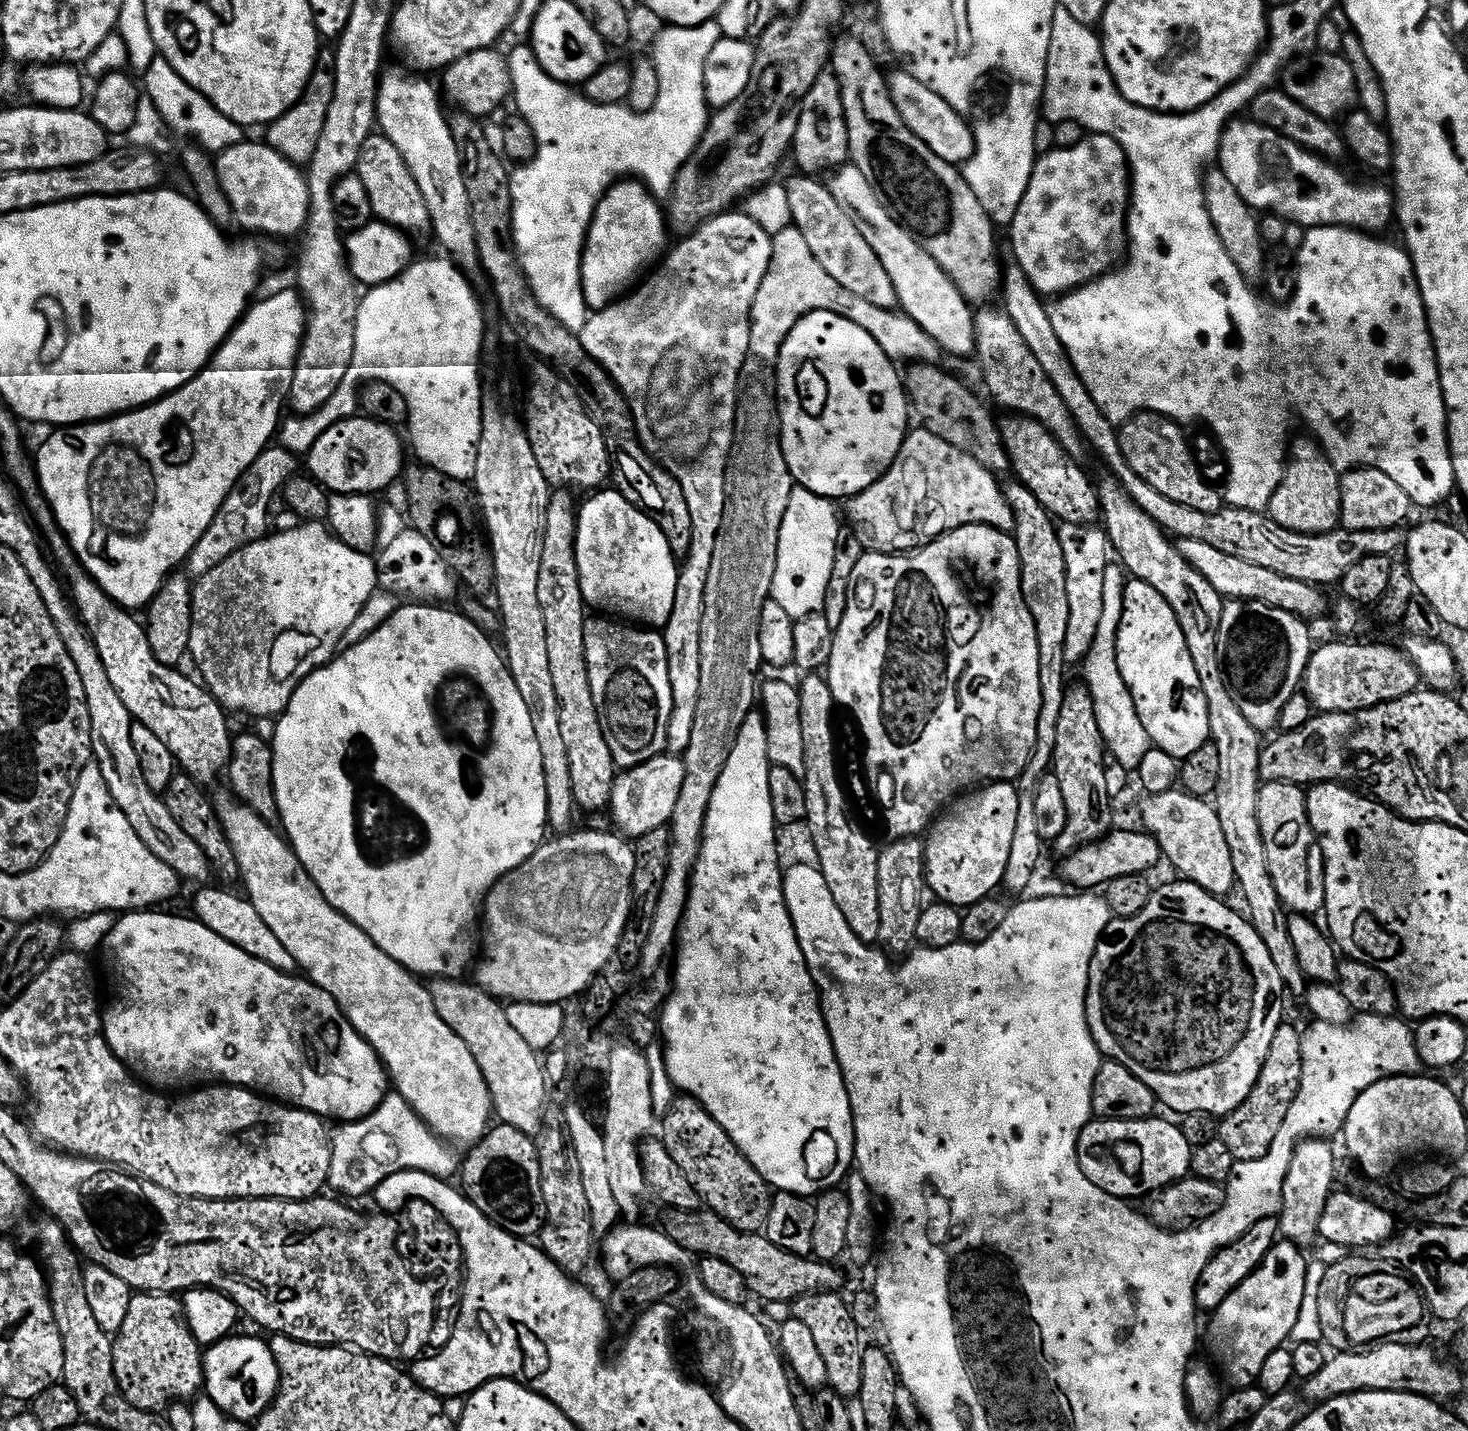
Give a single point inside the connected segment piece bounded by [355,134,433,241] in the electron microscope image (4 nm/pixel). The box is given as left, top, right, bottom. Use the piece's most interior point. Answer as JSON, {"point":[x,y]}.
{"point":[395,199]}

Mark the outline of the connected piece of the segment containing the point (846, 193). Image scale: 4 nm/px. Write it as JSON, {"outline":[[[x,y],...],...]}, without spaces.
{"outline":[[[849,162],[831,173],[827,185],[842,210],[854,217],[858,230],[862,230],[862,238],[870,242],[874,254],[882,258],[882,266],[886,266],[886,274],[890,274],[890,282],[894,282],[894,290],[900,299],[899,307],[904,315],[918,322],[918,326],[922,326],[922,330],[926,330],[926,334],[930,334],[930,338],[934,338],[934,342],[947,355],[949,352],[952,356],[971,357],[976,350],[973,305],[965,300],[942,266],[938,266],[938,262],[934,262],[919,242],[885,210],[882,202],[878,202],[862,170]]]}

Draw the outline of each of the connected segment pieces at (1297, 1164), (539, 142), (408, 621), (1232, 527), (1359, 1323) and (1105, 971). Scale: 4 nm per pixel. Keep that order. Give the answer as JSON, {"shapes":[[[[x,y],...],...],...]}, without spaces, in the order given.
{"shapes":[[[[1305,1138],[1296,1146],[1290,1170],[1284,1183],[1284,1201],[1280,1204],[1278,1219],[1280,1236],[1297,1246],[1305,1246],[1318,1236],[1322,1210],[1331,1198],[1336,1184],[1336,1156],[1327,1139]]],[[[710,19],[704,24],[690,26],[689,28],[678,28],[675,26],[664,26],[664,29],[656,36],[656,45],[650,52],[650,58],[658,70],[658,102],[648,112],[636,112],[634,109],[624,104],[595,104],[587,96],[579,91],[573,90],[569,85],[560,84],[554,78],[550,78],[541,64],[538,62],[537,54],[531,48],[531,45],[516,46],[512,52],[507,55],[508,69],[510,70],[513,90],[513,101],[516,100],[515,111],[524,117],[524,120],[534,130],[536,135],[536,156],[529,160],[527,164],[519,165],[511,173],[512,177],[512,239],[516,241],[516,255],[520,257],[520,265],[524,267],[524,273],[528,279],[528,285],[532,287],[533,294],[538,298],[538,302],[566,330],[579,334],[586,326],[590,309],[588,303],[584,300],[584,292],[580,289],[580,258],[584,254],[584,241],[588,235],[588,227],[592,224],[592,215],[596,212],[596,207],[600,205],[600,199],[605,196],[613,184],[625,179],[635,178],[641,184],[647,186],[649,192],[657,198],[668,198],[672,195],[672,187],[676,185],[676,175],[682,170],[682,166],[696,152],[700,139],[704,136],[704,131],[708,129],[710,119],[710,109],[706,90],[704,89],[704,67],[706,58],[710,58],[710,50],[714,50],[716,43],[721,40],[720,27],[717,26],[715,19]]],[[[408,602],[410,604],[397,607],[395,614],[390,617],[382,626],[378,626],[378,630],[374,630],[374,634],[370,634],[370,638],[366,638],[362,642],[358,642],[358,646],[343,649],[335,658],[328,661],[323,668],[317,668],[316,671],[301,682],[298,690],[290,698],[288,707],[284,709],[282,715],[275,721],[276,737],[271,737],[272,745],[272,777],[274,778],[274,790],[276,791],[276,801],[278,802],[278,810],[280,811],[279,823],[284,824],[282,827],[283,835],[286,837],[292,849],[296,852],[296,857],[302,862],[304,869],[310,874],[310,878],[314,878],[314,882],[318,886],[318,890],[322,890],[322,894],[326,898],[326,902],[330,902],[330,906],[334,906],[346,918],[350,918],[350,922],[354,922],[354,926],[358,926],[367,936],[374,941],[377,946],[386,954],[390,954],[390,958],[394,958],[394,962],[401,964],[407,972],[411,972],[417,978],[460,978],[465,974],[464,971],[473,967],[474,961],[478,956],[478,940],[472,936],[464,936],[472,927],[479,925],[482,920],[482,909],[484,900],[488,896],[493,886],[500,881],[506,874],[510,874],[518,866],[522,866],[522,862],[526,862],[526,858],[530,858],[530,854],[534,854],[534,850],[538,850],[540,845],[546,839],[546,829],[548,828],[548,803],[546,802],[546,774],[542,770],[542,749],[538,747],[538,738],[534,735],[534,722],[530,718],[530,710],[526,710],[526,702],[522,699],[522,694],[518,694],[518,686],[514,682],[512,672],[507,666],[505,657],[502,655],[501,649],[496,648],[488,641],[489,633],[480,625],[469,618],[467,615],[459,616],[456,612],[447,612],[444,606],[429,606],[424,602]]],[[[1009,262],[1009,264],[1005,263],[1003,265],[1003,296],[1003,311],[1007,312],[1008,317],[1014,322],[1014,326],[1018,326],[1018,334],[1022,334],[1026,346],[1030,346],[1030,350],[1033,351],[1034,358],[1038,358],[1042,370],[1046,370],[1046,378],[1050,378],[1050,382],[1054,382],[1054,390],[1058,390],[1058,394],[1062,394],[1062,402],[1066,402],[1066,406],[1070,410],[1077,428],[1080,429],[1080,434],[1084,437],[1087,447],[1089,449],[1094,448],[1104,458],[1105,462],[1108,463],[1108,470],[1111,475],[1120,481],[1122,487],[1130,494],[1132,501],[1143,512],[1150,514],[1150,518],[1154,518],[1154,522],[1160,528],[1163,528],[1169,537],[1175,538],[1177,541],[1206,542],[1206,546],[1214,546],[1214,550],[1222,550],[1222,554],[1230,554],[1233,558],[1242,558],[1242,562],[1250,562],[1254,566],[1263,566],[1265,570],[1274,570],[1274,574],[1282,574],[1282,578],[1294,578],[1298,582],[1306,582],[1317,586],[1325,586],[1324,584],[1339,585],[1341,578],[1346,574],[1346,570],[1350,570],[1350,566],[1356,566],[1362,558],[1392,556],[1396,554],[1399,548],[1401,551],[1405,547],[1406,536],[1400,528],[1354,530],[1352,532],[1349,528],[1340,526],[1334,532],[1315,536],[1314,534],[1298,534],[1286,530],[1282,526],[1278,526],[1278,522],[1274,522],[1272,517],[1264,512],[1251,512],[1250,510],[1225,506],[1214,514],[1206,514],[1202,510],[1190,510],[1190,506],[1182,506],[1182,502],[1170,502],[1170,498],[1166,498],[1166,494],[1158,494],[1158,490],[1154,490],[1154,486],[1150,486],[1150,482],[1138,478],[1138,474],[1134,474],[1134,470],[1126,462],[1126,458],[1120,449],[1120,433],[1117,425],[1110,423],[1106,418],[1106,414],[1098,406],[1098,402],[1094,402],[1090,390],[1086,390],[1086,382],[1082,382],[1074,362],[1070,362],[1070,354],[1066,350],[1066,346],[1062,346],[1062,338],[1058,338],[1058,334],[1054,330],[1054,322],[1050,322],[1048,317],[1049,305],[1042,299],[1041,293],[1036,291],[1036,288],[1030,282],[1030,278],[1026,278],[1026,270],[1022,270],[1022,266],[1018,263]]],[[[1395,1271],[1388,1273],[1368,1273],[1356,1283],[1352,1284],[1348,1297],[1345,1298],[1345,1332],[1353,1346],[1372,1346],[1377,1342],[1387,1341],[1389,1338],[1400,1338],[1403,1332],[1416,1328],[1426,1316],[1426,1300],[1421,1289],[1411,1279]]],[[[1177,879],[1177,884],[1164,884],[1153,891],[1150,902],[1146,902],[1146,910],[1142,914],[1134,914],[1125,920],[1113,918],[1104,931],[1104,939],[1098,942],[1094,950],[1094,958],[1090,962],[1090,978],[1088,979],[1088,997],[1086,998],[1086,1014],[1090,1034],[1107,1059],[1116,1060],[1126,1070],[1130,1070],[1155,1094],[1157,1101],[1164,1104],[1172,1112],[1205,1112],[1208,1116],[1223,1118],[1229,1116],[1246,1098],[1250,1098],[1250,1090],[1258,1082],[1262,1074],[1262,1066],[1266,1062],[1266,1054],[1270,1054],[1270,1042],[1274,1042],[1274,1034],[1278,1034],[1280,1025],[1285,1023],[1284,996],[1286,989],[1278,974],[1278,966],[1274,966],[1274,958],[1270,958],[1270,950],[1266,950],[1266,942],[1258,938],[1251,920],[1240,916],[1221,897],[1202,890],[1188,880]]]]}

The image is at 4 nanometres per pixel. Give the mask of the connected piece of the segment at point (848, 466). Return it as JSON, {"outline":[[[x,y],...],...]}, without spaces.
{"outline":[[[815,312],[790,330],[776,364],[776,394],[780,401],[782,454],[799,487],[825,500],[840,502],[874,486],[888,473],[910,431],[910,401],[896,368],[862,326],[838,314]]]}

